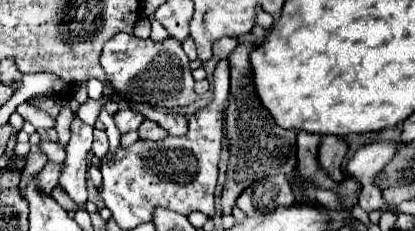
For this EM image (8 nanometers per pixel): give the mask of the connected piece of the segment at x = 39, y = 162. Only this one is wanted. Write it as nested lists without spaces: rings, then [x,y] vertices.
[[[33,145],[28,153],[28,162],[22,174],[19,189],[26,187],[32,178],[37,175],[48,162],[46,155],[41,151],[39,145]]]

